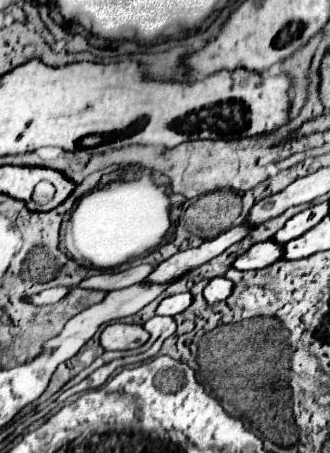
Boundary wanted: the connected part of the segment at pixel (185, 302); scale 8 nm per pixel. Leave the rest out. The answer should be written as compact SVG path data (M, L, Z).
M190 293L170 295L170 297L166 297L166 299L158 305L156 315L170 315L170 317L174 317L174 315L182 313L190 303L192 303L192 295L190 295Z

